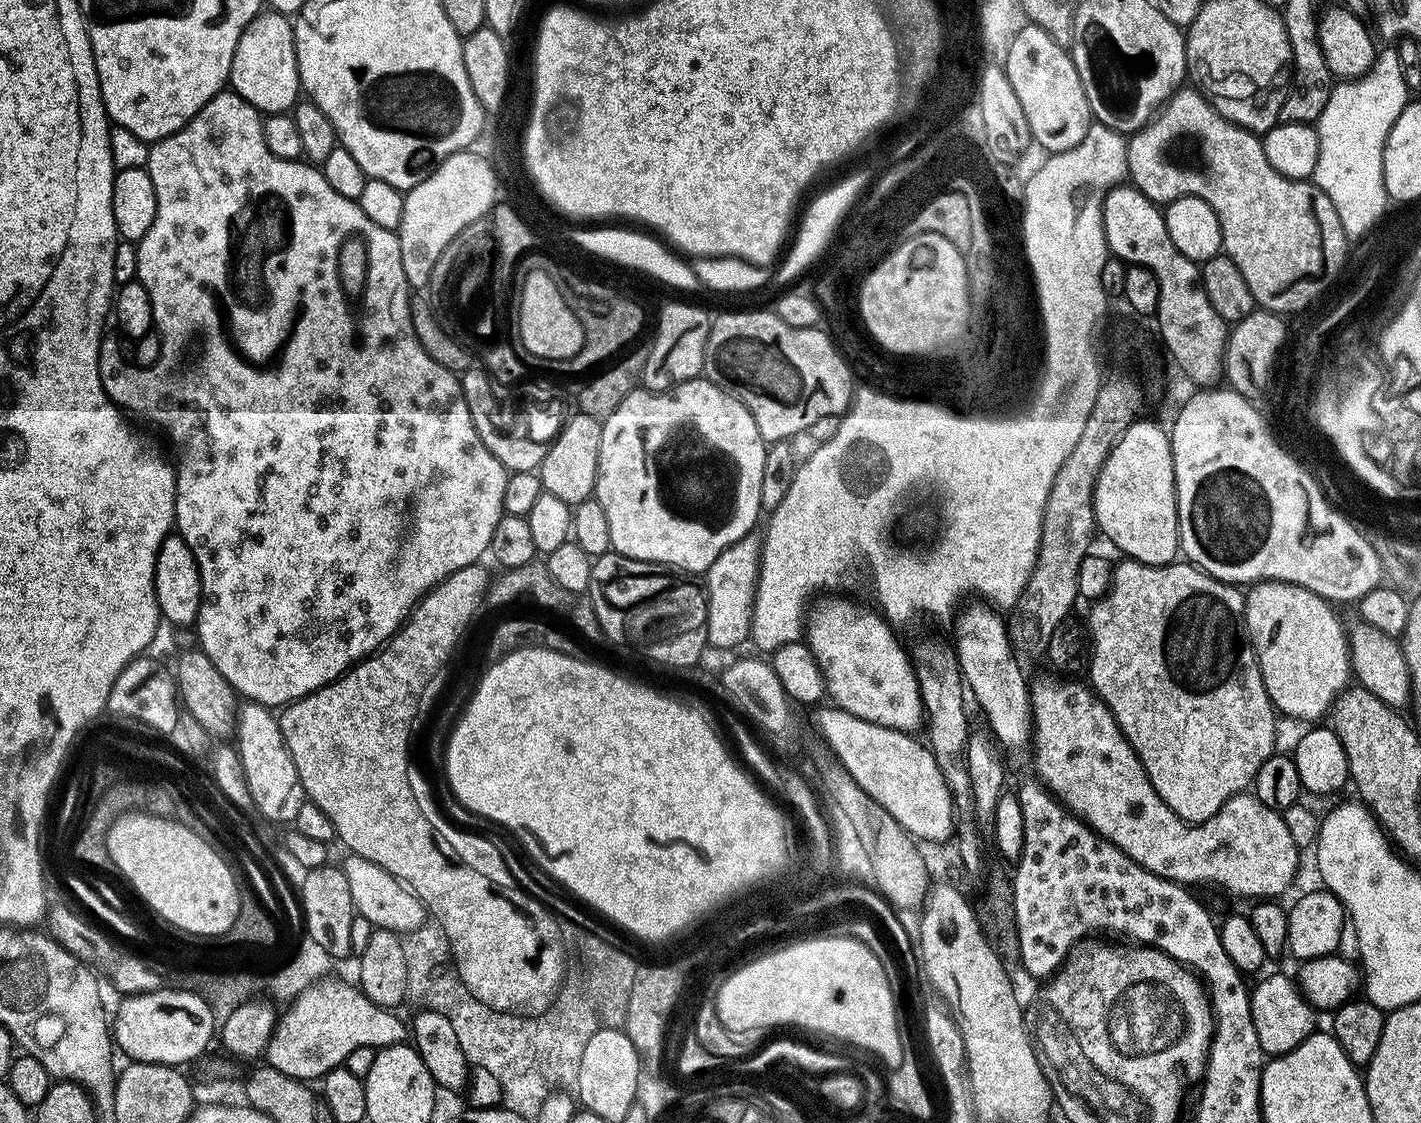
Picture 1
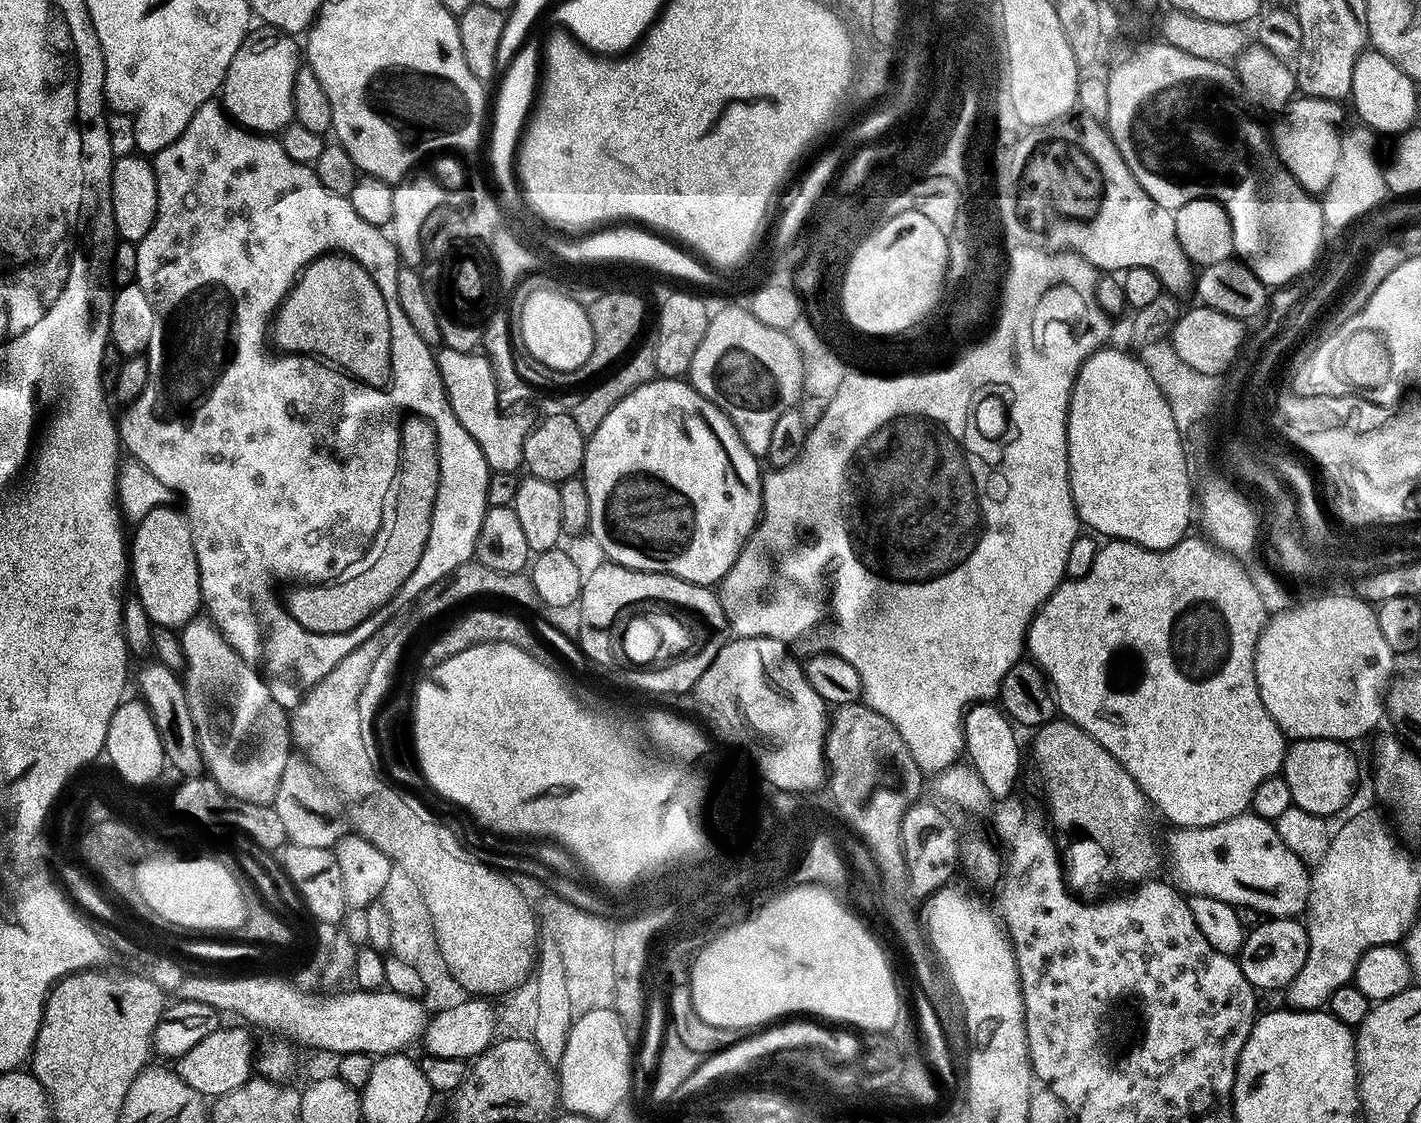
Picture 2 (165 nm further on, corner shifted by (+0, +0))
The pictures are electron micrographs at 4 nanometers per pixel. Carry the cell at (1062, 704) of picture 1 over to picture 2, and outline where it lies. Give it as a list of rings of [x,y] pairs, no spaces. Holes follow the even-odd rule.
[[[1251,810],[1209,828],[1172,830],[1168,840],[1166,836],[1166,856],[1172,859],[1172,868],[1181,880],[1179,883],[1189,893],[1218,898],[1240,910],[1253,908],[1268,918],[1296,918],[1301,915],[1299,912],[1307,913],[1314,900],[1314,876],[1309,865],[1303,864],[1298,854],[1282,842],[1273,821],[1264,820]]]

